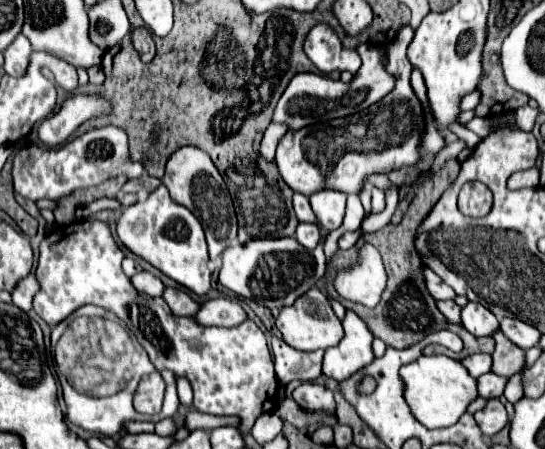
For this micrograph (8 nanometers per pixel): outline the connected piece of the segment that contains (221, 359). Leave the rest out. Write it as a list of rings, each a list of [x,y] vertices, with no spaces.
[[[74,221],[62,227],[58,225],[40,245],[40,259],[36,267],[40,291],[34,297],[34,311],[50,327],[54,327],[86,303],[112,309],[146,349],[158,371],[168,369],[176,377],[186,377],[190,381],[196,411],[210,415],[234,415],[240,419],[240,433],[250,433],[260,415],[276,409],[278,379],[264,333],[250,319],[232,329],[202,327],[192,317],[174,319],[162,297],[146,297],[132,287],[130,279],[122,273],[122,259],[124,255],[106,223]]]

